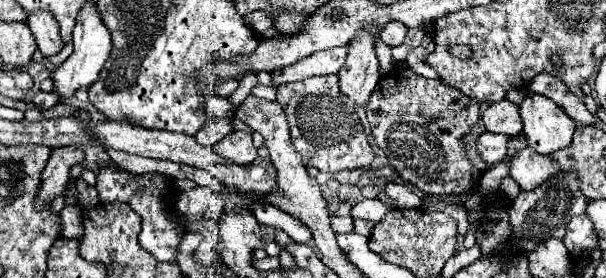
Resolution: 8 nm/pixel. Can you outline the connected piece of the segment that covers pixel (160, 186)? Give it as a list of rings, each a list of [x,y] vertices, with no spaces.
[[[105,164],[103,168],[99,168],[95,188],[101,203],[127,202],[141,216],[139,246],[143,250],[147,250],[159,262],[177,262],[179,244],[185,236],[185,230],[179,230],[179,226],[173,220],[173,216],[175,216],[173,206],[177,204],[177,196],[179,196],[179,190],[177,190],[173,178],[169,178],[161,172],[135,176],[127,170],[121,170],[121,168],[113,166],[113,164]]]

